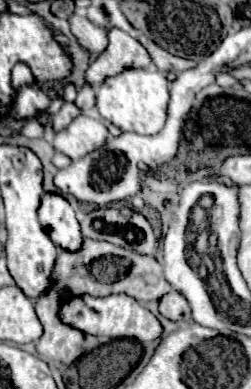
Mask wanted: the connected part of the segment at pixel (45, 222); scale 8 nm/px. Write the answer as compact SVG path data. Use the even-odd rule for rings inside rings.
M44 194L38 208L38 218L42 230L50 236L52 242L62 246L68 252L78 252L82 248L82 232L76 220L72 206L60 194Z

